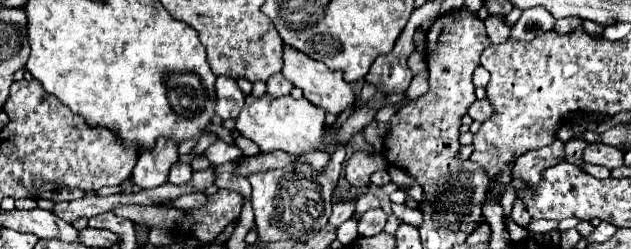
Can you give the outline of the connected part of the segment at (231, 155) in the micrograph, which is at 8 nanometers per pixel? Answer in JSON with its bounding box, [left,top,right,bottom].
[206,141,242,165]

